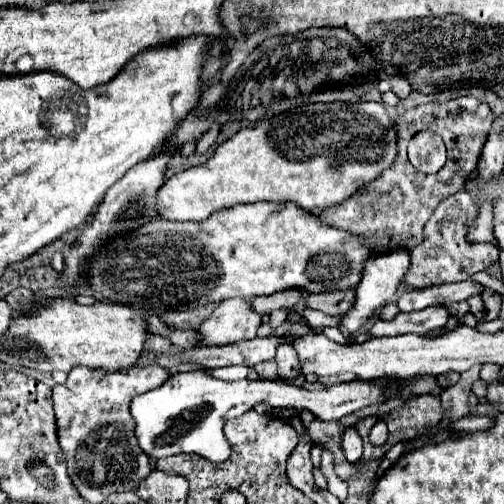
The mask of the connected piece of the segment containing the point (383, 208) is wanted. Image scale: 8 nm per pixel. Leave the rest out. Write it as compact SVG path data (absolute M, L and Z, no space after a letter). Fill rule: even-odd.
M464 96L456 98L444 104L430 102L424 106L416 106L408 112L404 112L398 118L398 158L394 166L382 172L380 178L366 184L362 190L358 190L354 196L350 196L346 202L336 204L332 208L322 210L320 218L328 222L334 228L358 234L372 242L372 246L378 242L378 252L392 252L392 250L412 250L416 248L424 236L424 224L436 210L436 206L456 194L464 188L464 182L468 174L476 168L476 162L480 158L480 150L484 148L484 138L488 136L490 124L494 120L494 114L490 110L490 104L486 100ZM420 130L430 130L438 136L442 136L446 148L448 148L448 160L444 168L436 174L422 174L416 168L412 168L406 148L414 134Z

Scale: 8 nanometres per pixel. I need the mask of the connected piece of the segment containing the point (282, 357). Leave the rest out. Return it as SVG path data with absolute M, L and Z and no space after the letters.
M284 336L284 344L280 344L278 352L276 352L276 364L278 364L278 376L282 380L292 380L296 376L300 376L300 360L296 350L292 348L292 336Z

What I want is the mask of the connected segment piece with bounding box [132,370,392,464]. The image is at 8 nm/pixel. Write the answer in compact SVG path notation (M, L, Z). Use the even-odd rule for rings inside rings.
M202 370L194 372L178 372L172 374L160 388L144 392L132 400L132 416L136 422L136 436L144 452L150 458L158 460L162 456L172 454L200 454L210 462L226 462L230 458L230 444L224 438L224 424L230 418L238 418L244 412L252 410L258 402L270 404L272 408L296 408L310 410L318 420L340 420L342 416L360 410L368 404L382 404L392 390L386 386L386 378L378 378L372 382L342 382L330 386L326 390L306 390L294 384L276 380L234 380L224 382L212 378Z

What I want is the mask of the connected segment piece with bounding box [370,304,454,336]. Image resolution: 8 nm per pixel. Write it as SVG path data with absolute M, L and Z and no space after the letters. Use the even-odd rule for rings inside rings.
M436 304L436 306L428 306L420 312L412 312L412 314L404 314L400 312L394 320L386 322L386 320L378 320L372 326L372 336L396 336L396 334L426 334L434 328L446 326L448 318L454 316L454 312L444 306L444 304Z

